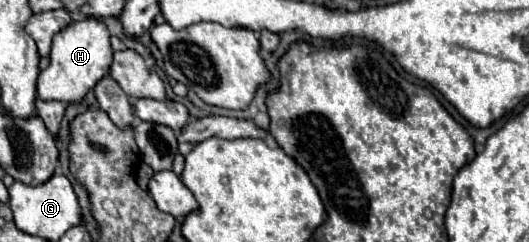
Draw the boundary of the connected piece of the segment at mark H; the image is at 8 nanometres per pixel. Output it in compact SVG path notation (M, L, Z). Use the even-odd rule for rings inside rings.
M84 19L54 35L50 65L38 75L38 99L42 101L60 101L80 103L88 91L108 75L112 63L110 33L100 19Z

